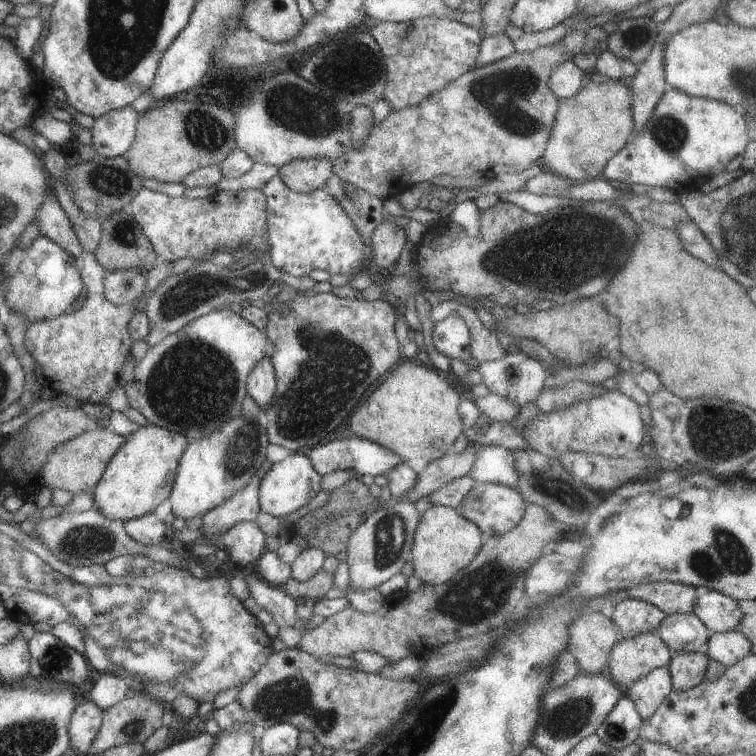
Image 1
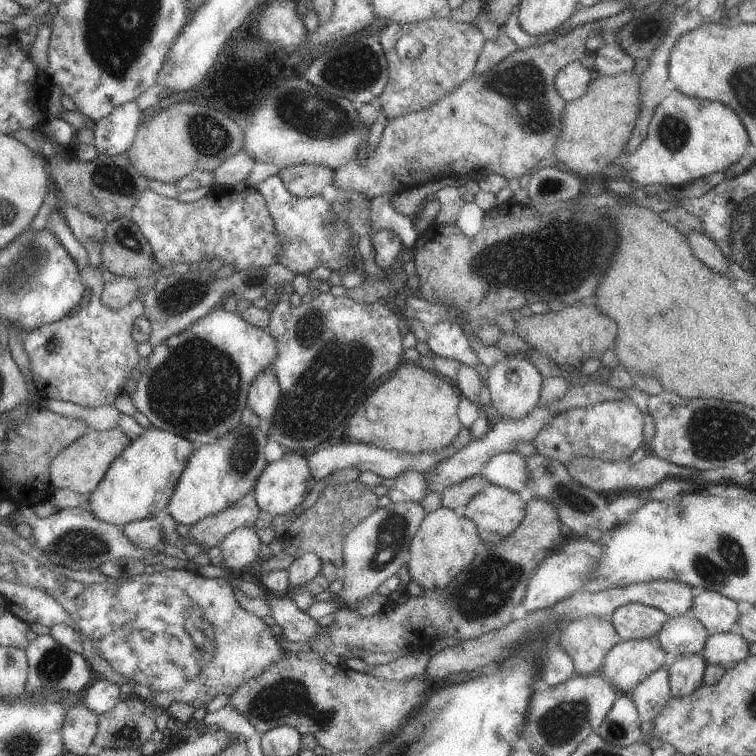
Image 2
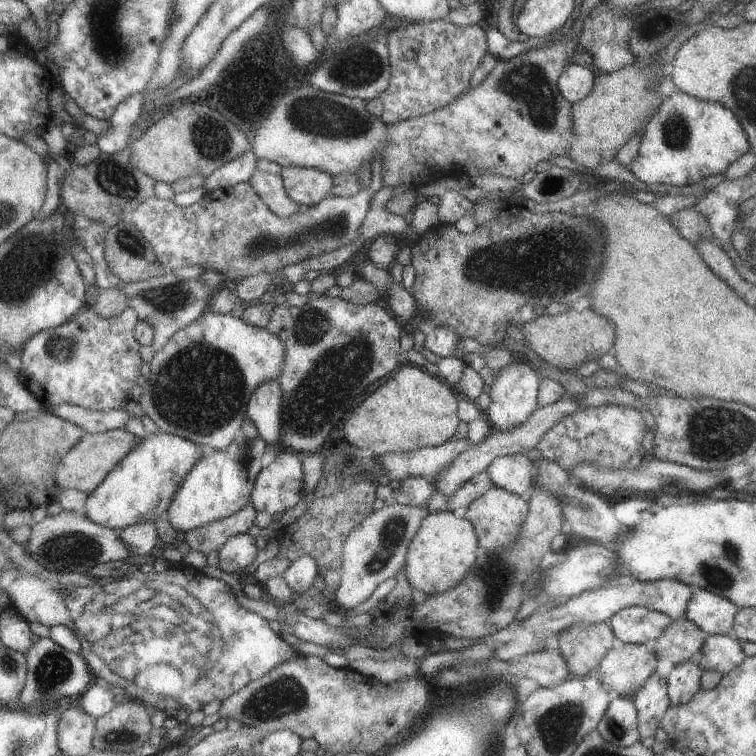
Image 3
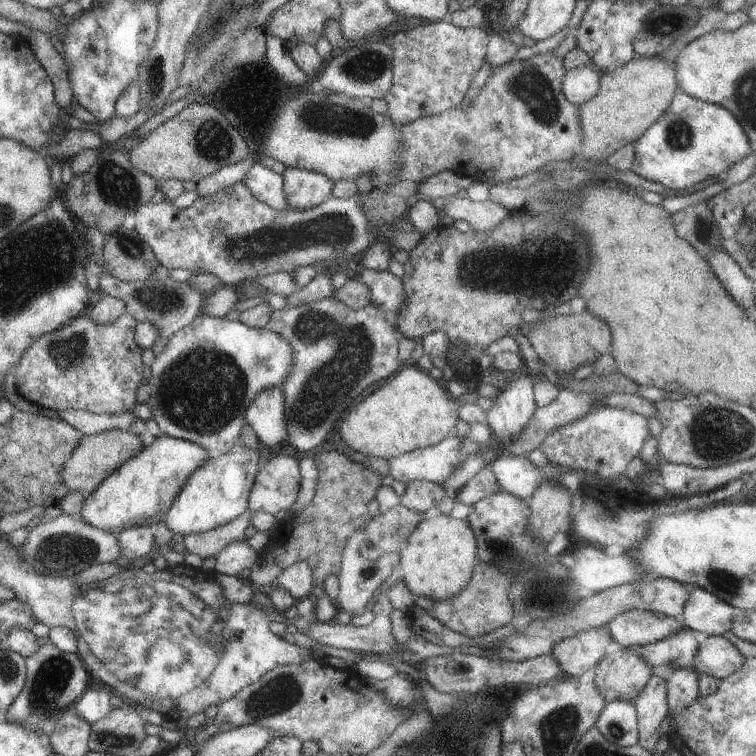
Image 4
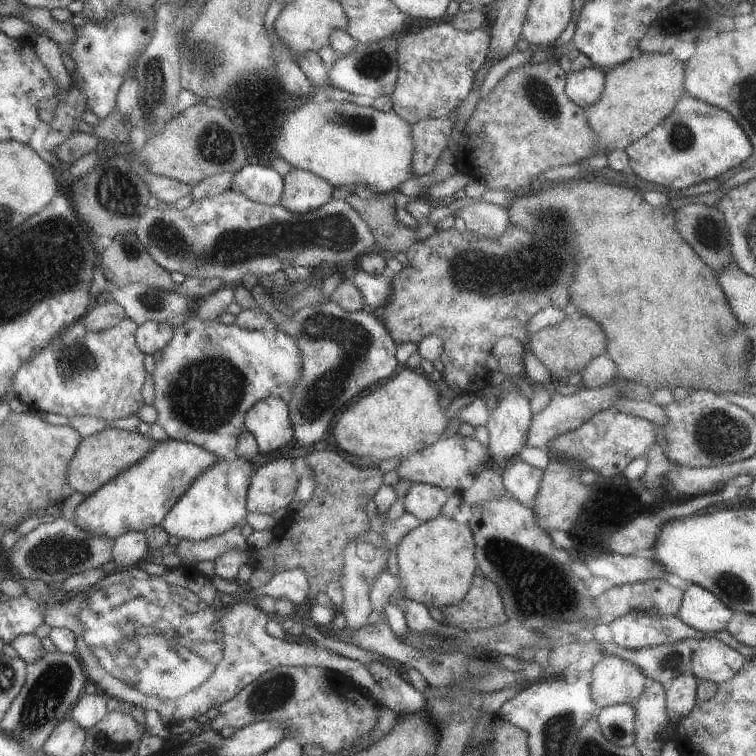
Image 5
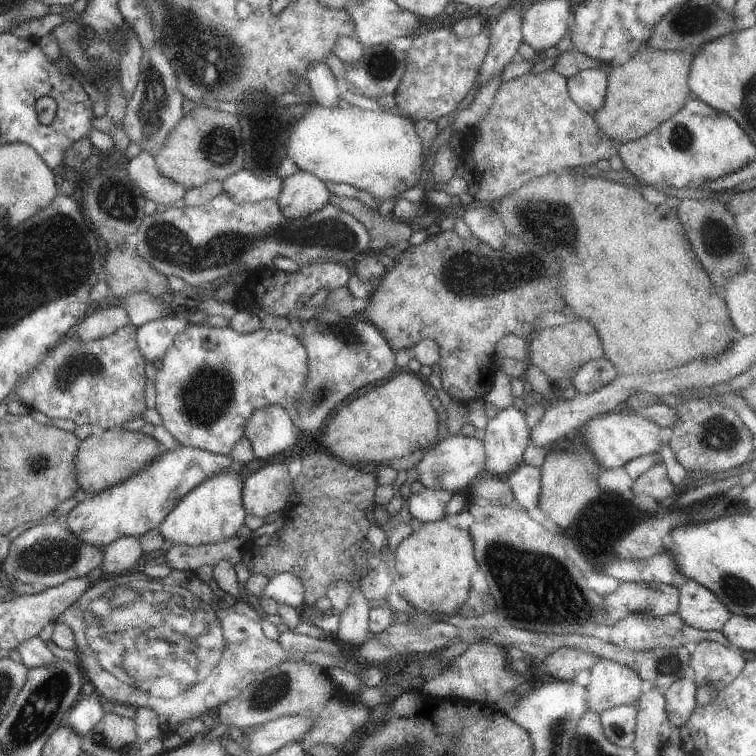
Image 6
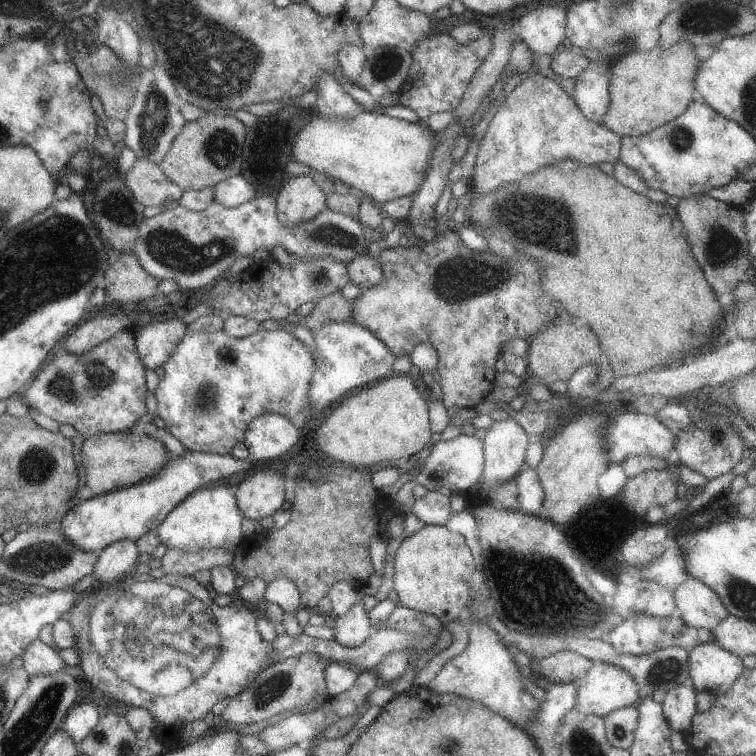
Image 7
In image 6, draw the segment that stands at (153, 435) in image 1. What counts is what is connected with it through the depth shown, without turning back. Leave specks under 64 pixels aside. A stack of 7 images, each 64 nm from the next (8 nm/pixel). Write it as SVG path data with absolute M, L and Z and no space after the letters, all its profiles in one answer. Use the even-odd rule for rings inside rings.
M178 444L174 450L163 449L156 460L129 479L79 502L67 513L64 522L71 532L92 546L107 547L123 536L142 536L150 529L159 528L169 512L192 488L208 476L232 466L230 456L213 454L192 446Z

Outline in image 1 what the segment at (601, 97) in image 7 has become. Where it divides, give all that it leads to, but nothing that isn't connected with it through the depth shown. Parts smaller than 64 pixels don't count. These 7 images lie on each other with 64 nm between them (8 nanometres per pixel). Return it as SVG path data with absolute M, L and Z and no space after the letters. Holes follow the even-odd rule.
M574 61L558 65L550 75L550 90L560 99L574 96L588 82L589 74Z

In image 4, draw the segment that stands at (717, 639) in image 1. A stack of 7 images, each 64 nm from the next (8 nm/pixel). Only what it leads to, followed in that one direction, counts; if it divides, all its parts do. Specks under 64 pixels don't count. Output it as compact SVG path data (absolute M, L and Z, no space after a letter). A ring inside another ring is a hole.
M708 635L699 644L692 659L693 669L700 675L725 679L736 672L745 661L744 655L722 635Z

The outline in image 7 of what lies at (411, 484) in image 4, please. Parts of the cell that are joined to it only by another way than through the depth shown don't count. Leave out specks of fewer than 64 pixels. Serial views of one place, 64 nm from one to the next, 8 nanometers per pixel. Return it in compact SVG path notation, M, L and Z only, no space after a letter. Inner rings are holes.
M448 489L428 491L422 498L416 498L412 504L414 513L425 525L444 525L452 516L450 497L452 492Z

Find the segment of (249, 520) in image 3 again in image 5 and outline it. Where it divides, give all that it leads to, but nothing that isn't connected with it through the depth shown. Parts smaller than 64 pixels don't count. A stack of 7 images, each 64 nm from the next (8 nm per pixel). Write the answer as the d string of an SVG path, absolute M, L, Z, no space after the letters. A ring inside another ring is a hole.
M244 521L236 524L234 528L222 532L217 536L208 536L203 540L182 539L176 546L176 553L182 560L182 565L195 565L199 562L213 562L228 550L248 549L246 538L242 535Z

